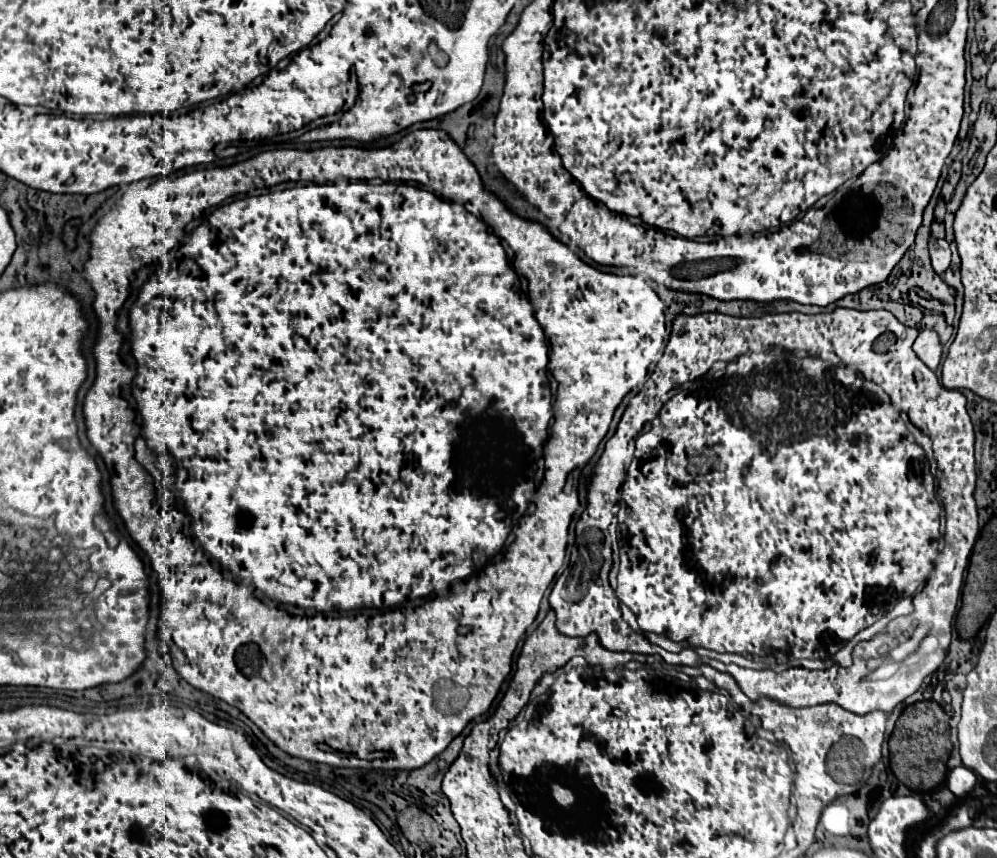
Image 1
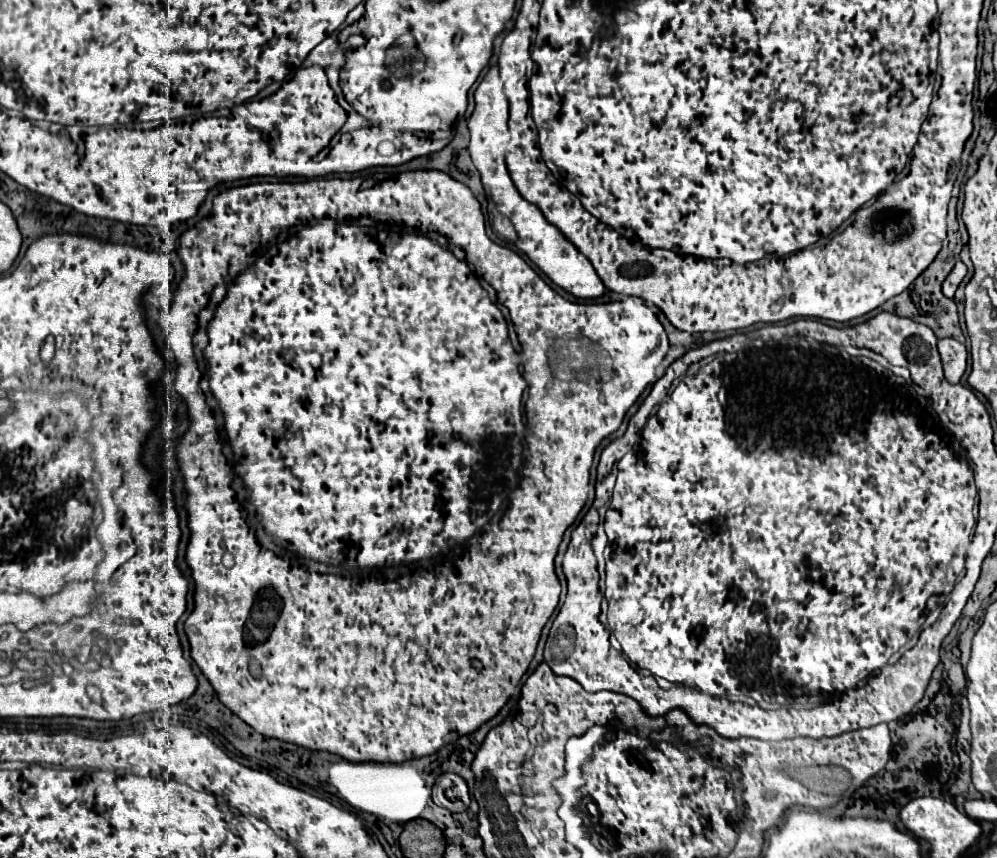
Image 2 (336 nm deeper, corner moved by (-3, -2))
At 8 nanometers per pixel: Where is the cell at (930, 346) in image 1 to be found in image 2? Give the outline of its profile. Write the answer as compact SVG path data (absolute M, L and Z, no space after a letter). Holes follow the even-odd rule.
M940 339L938 341L938 351L944 363L944 375L950 383L958 383L966 371L966 357L968 351L964 343L956 339Z

